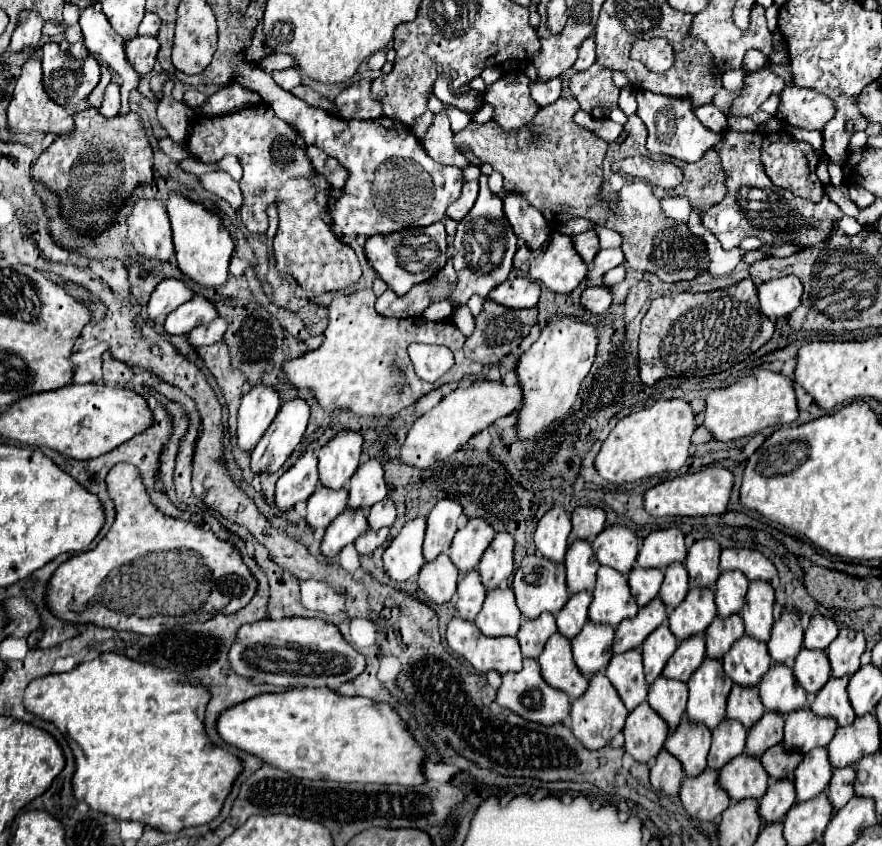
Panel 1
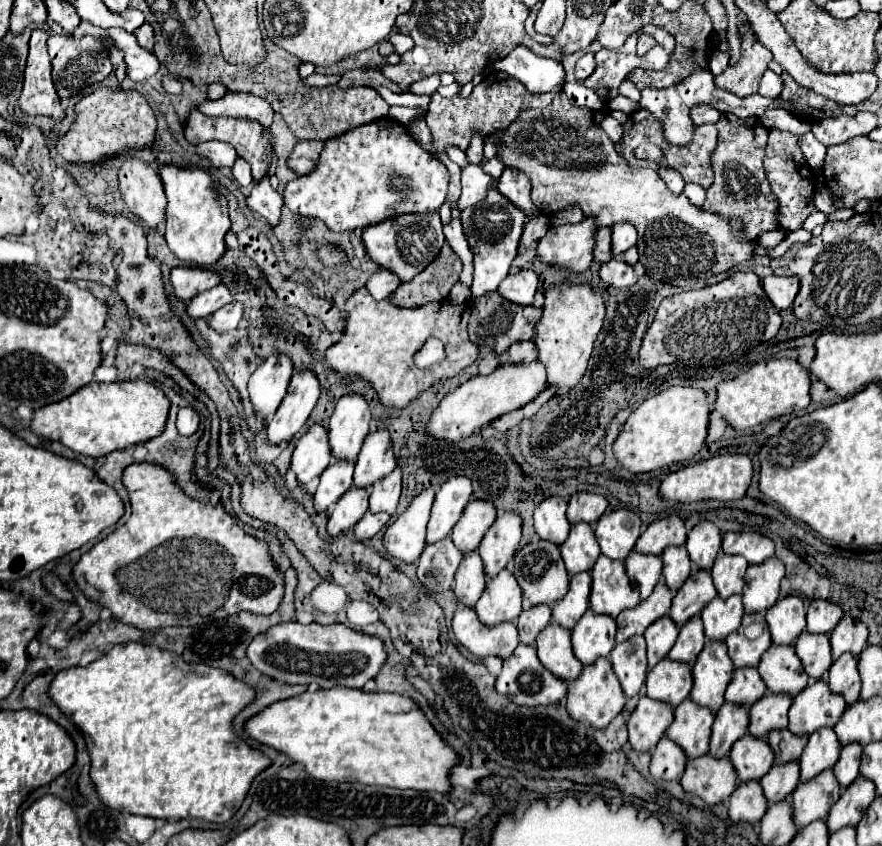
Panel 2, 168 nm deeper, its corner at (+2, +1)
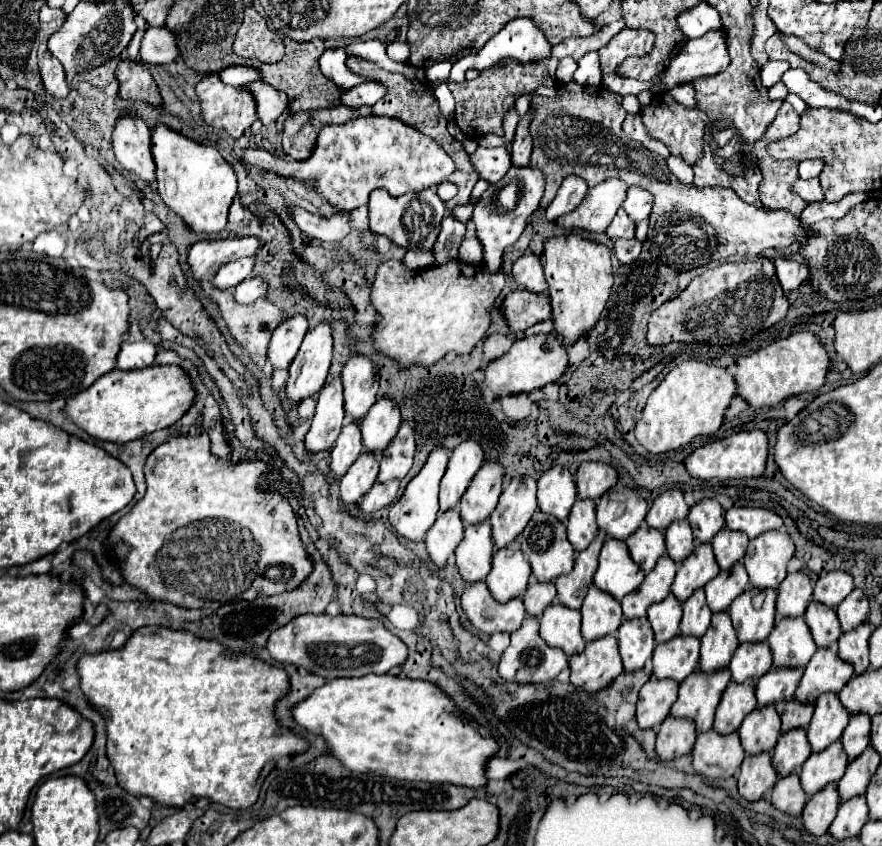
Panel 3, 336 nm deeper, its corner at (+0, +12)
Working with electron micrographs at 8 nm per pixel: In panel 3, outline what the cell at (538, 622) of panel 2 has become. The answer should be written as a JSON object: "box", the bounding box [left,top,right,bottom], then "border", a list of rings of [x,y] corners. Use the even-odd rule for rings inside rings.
{"box":[523,582,555,618],"border":[[[533,582],[533,584],[527,588],[525,596],[523,596],[525,612],[527,612],[529,616],[539,618],[539,616],[543,614],[543,610],[545,610],[553,600],[555,600],[555,584],[551,584],[551,582],[545,582],[545,584]]]}

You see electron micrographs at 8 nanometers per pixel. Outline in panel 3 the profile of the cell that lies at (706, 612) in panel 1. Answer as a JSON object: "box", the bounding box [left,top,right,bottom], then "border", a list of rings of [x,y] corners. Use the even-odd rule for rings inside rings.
{"box":[671,544,719,602],"border":[[[699,544],[693,550],[693,554],[679,564],[671,592],[679,602],[685,602],[695,590],[703,588],[717,574],[719,574],[719,566],[715,562],[711,544]]]}

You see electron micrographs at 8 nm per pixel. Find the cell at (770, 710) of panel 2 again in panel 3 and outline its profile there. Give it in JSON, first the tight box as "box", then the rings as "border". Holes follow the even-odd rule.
{"box":[755,668,803,708],"border":[[[771,668],[757,682],[757,690],[755,690],[757,706],[765,708],[765,706],[771,706],[771,704],[781,702],[781,700],[791,700],[801,676],[803,676],[803,670]]]}

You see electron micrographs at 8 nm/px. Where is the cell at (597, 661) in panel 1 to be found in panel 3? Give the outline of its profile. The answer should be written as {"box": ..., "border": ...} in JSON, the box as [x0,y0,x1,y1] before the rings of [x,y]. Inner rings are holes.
{"box":[581,586,623,642],"border":[[[591,586],[583,606],[581,606],[581,636],[585,642],[591,640],[599,640],[603,636],[615,634],[623,614],[621,614],[621,606],[615,598],[611,598],[609,594],[603,594],[599,588]]]}

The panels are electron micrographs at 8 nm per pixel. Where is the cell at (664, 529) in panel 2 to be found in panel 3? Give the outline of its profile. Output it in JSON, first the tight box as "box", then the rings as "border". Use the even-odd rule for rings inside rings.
{"box":[645,488,689,530],"border":[[[675,488],[675,490],[663,492],[651,504],[651,510],[645,516],[645,524],[655,530],[665,530],[669,528],[671,522],[687,518],[687,514],[689,514],[689,506],[683,500],[683,492]]]}

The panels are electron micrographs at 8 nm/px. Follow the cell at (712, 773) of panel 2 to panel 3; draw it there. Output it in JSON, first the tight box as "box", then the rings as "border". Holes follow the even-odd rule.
{"box":[691,730,745,780],"border":[[[715,730],[697,736],[691,756],[693,756],[695,772],[709,780],[735,776],[735,772],[739,770],[745,758],[743,748],[739,746],[737,732],[729,736],[721,736],[715,734]]]}

